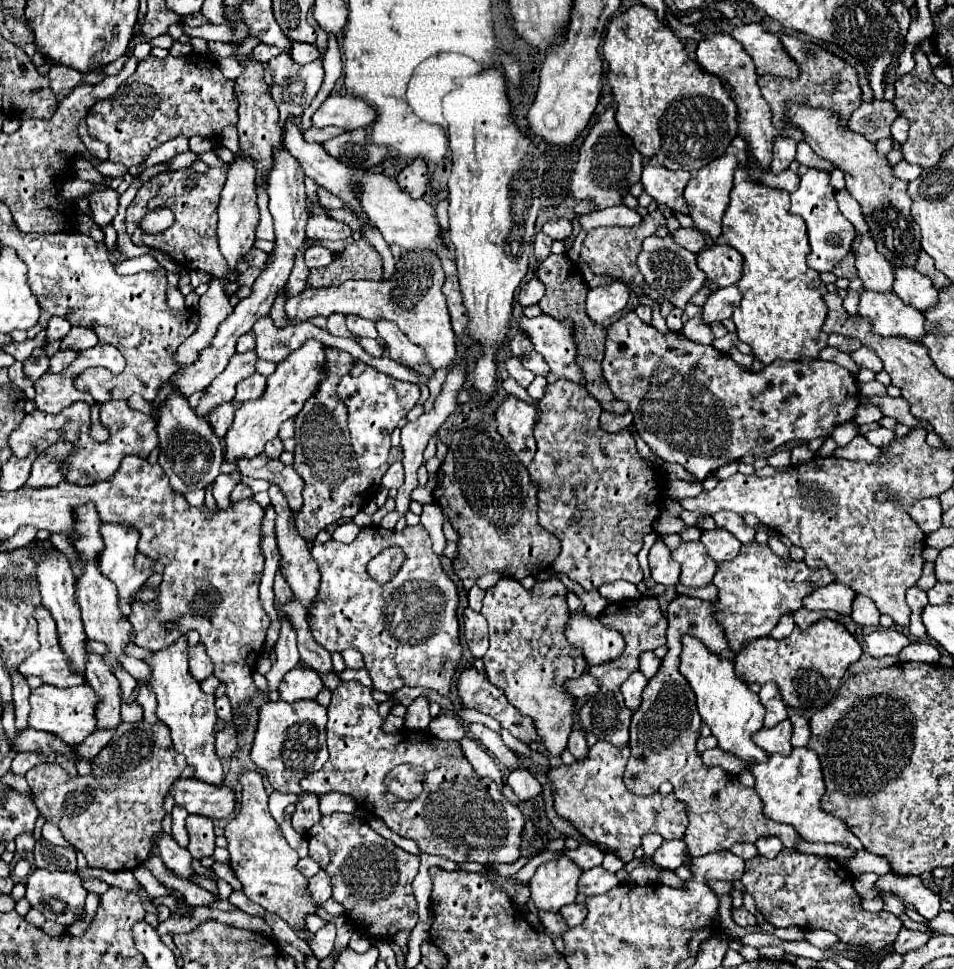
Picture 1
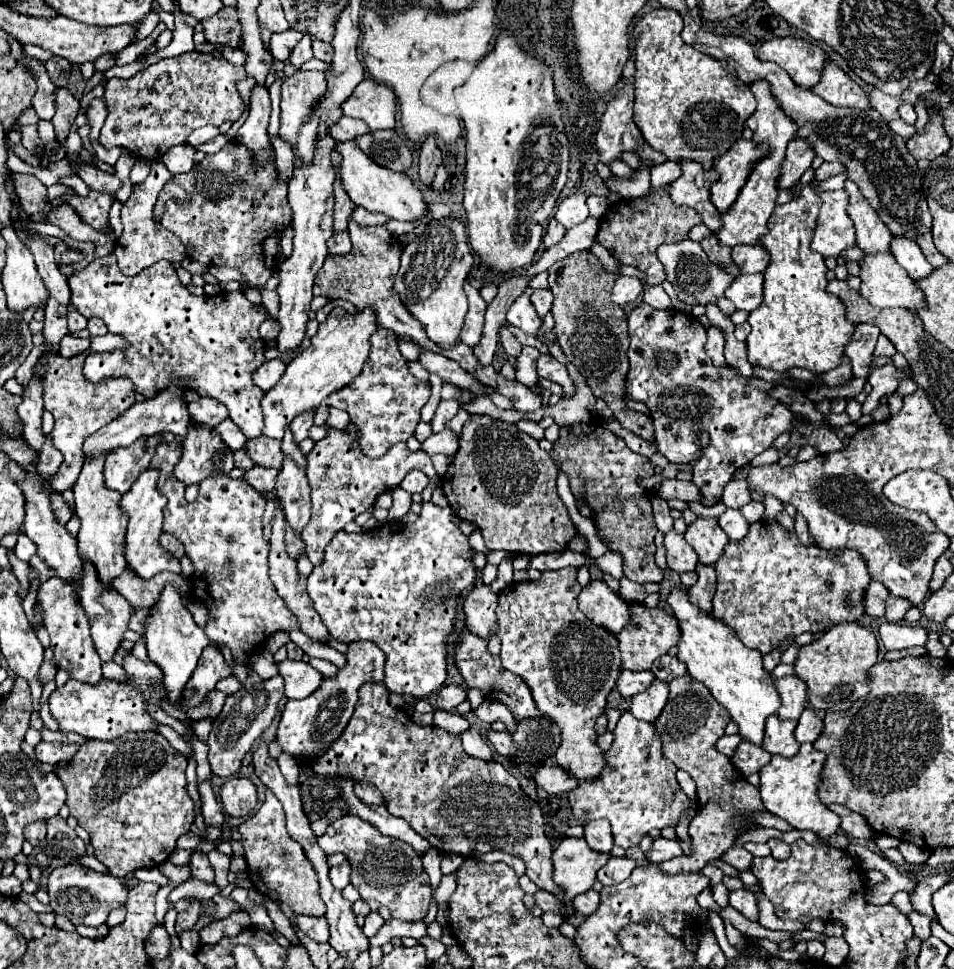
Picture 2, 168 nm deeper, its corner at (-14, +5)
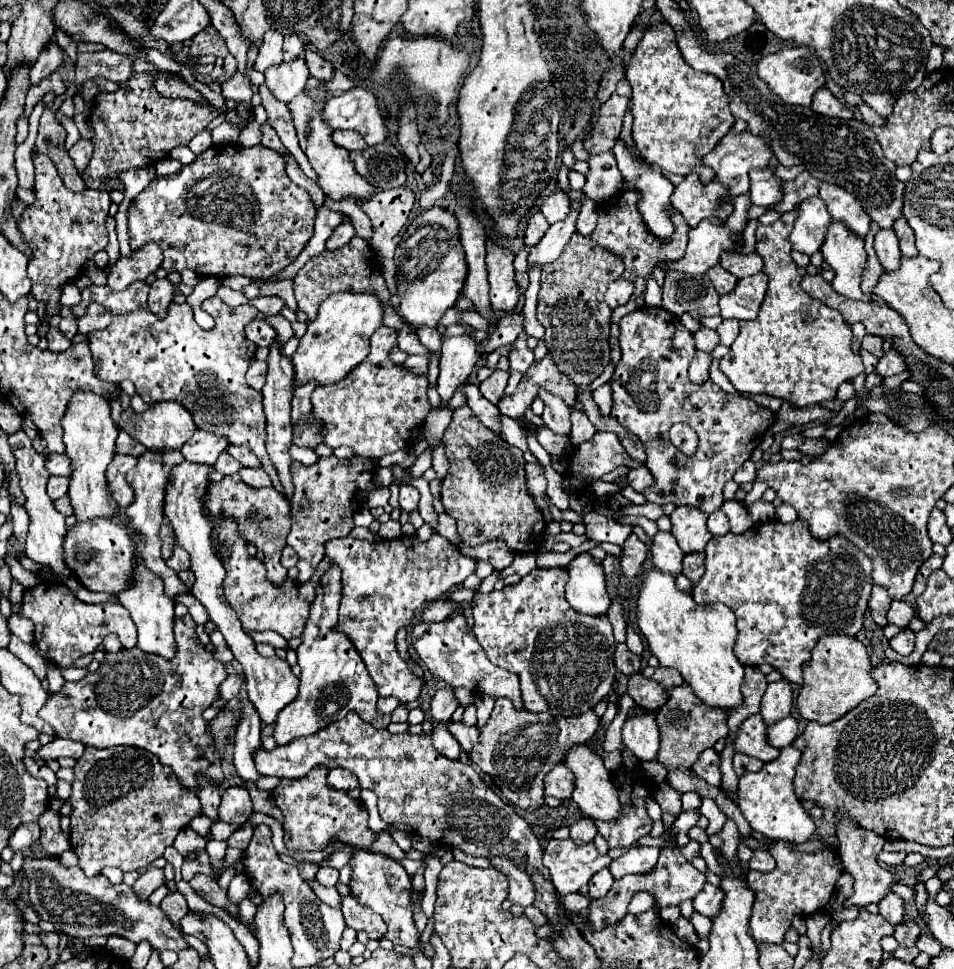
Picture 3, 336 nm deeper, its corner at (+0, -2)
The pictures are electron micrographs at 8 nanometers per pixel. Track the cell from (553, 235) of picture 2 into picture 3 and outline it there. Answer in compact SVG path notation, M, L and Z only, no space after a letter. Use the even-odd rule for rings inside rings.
M535 212L531 218L529 218L529 224L527 224L527 228L525 228L525 244L531 248L531 246L535 246L539 240L541 240L541 236L545 234L545 230L549 228L549 222L541 216L541 212Z

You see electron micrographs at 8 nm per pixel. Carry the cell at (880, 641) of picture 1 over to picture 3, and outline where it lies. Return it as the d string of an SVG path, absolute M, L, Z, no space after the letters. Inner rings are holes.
M903 630L901 634L897 634L897 636L893 636L893 638L889 640L889 646L891 646L897 654L907 656L907 654L913 652L913 646L915 646L915 634L913 634L911 630Z

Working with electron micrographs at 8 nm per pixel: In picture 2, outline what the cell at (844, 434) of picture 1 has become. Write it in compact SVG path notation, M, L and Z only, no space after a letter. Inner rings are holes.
M893 363L885 365L885 367L879 367L879 369L871 369L871 375L869 375L869 383L873 387L873 391L867 395L865 403L863 403L863 415L869 415L877 405L879 405L879 399L883 395L889 395L893 393L901 379L905 379L905 371L897 369Z

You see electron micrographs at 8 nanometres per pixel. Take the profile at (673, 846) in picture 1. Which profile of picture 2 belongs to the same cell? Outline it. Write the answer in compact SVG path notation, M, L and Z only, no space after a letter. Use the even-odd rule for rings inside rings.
M659 837L659 839L653 841L653 845L651 845L651 849L645 853L645 857L647 857L647 861L651 861L651 863L663 863L663 861L669 861L669 859L673 859L673 857L679 857L681 853L683 853L683 851L681 851L677 839L669 841L669 839L665 839L665 837Z

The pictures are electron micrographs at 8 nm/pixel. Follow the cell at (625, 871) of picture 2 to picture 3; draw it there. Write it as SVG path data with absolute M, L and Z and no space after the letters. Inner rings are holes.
M607 868L599 870L599 872L589 880L589 898L601 898L601 896L605 896L605 894L611 890L613 882L615 882L615 878L613 878L613 874L611 874Z

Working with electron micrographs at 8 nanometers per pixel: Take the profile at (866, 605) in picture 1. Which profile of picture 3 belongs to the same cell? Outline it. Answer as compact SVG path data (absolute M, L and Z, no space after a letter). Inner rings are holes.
M893 600L891 608L887 612L887 620L889 624L895 624L899 628L907 628L909 620L915 616L913 606L909 606L905 600Z

